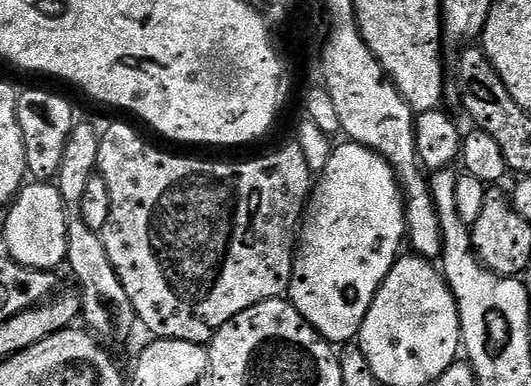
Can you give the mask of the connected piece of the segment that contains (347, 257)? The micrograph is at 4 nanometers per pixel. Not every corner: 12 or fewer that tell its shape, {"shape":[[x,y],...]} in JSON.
{"shape":[[351,140],[315,179],[287,292],[359,335],[406,242],[395,170]]}

